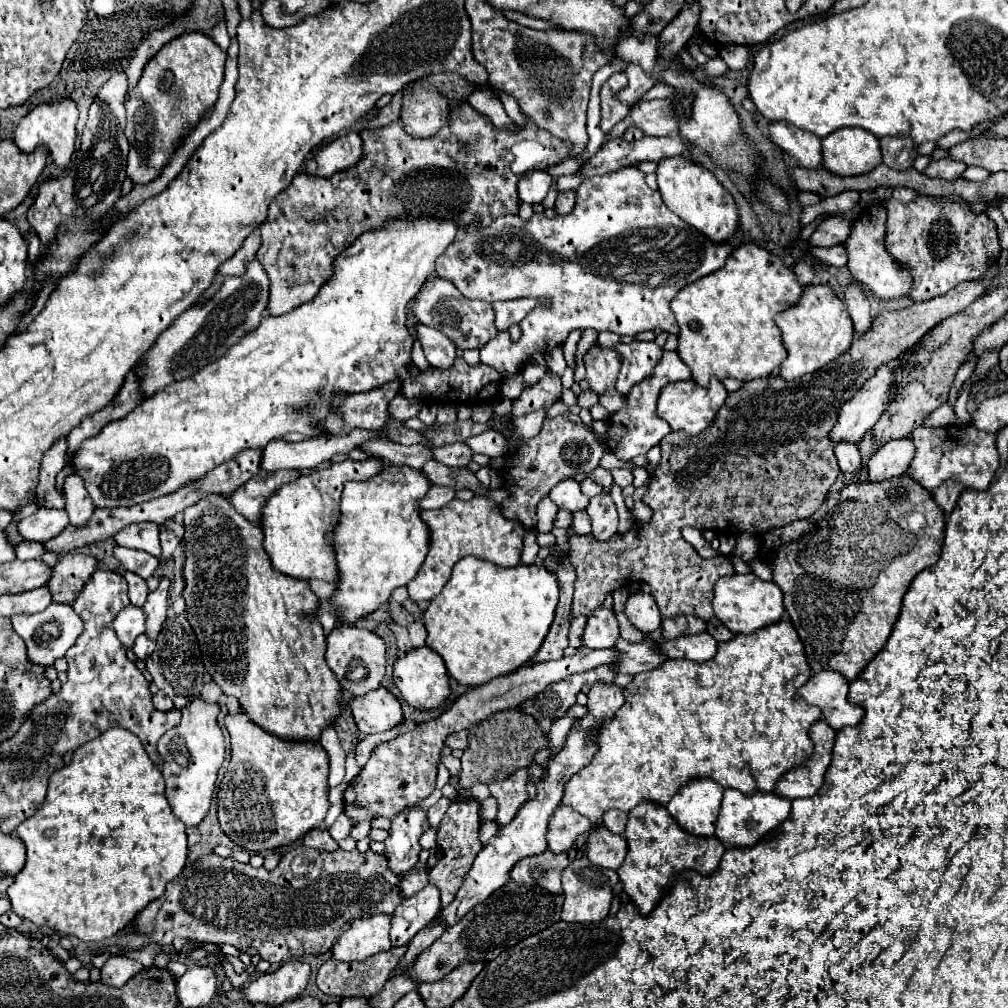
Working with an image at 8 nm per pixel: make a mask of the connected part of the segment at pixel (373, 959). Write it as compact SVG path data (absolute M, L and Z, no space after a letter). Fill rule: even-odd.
M406 946L402 948L390 948L388 952L380 952L380 954L374 954L370 958L366 958L364 962L338 962L338 960L328 960L320 966L318 970L318 976L316 976L316 984L318 988L328 994L328 996L334 996L334 998L370 998L374 996L382 986L384 982L390 978L390 972L398 966L398 960L400 956L406 952Z

